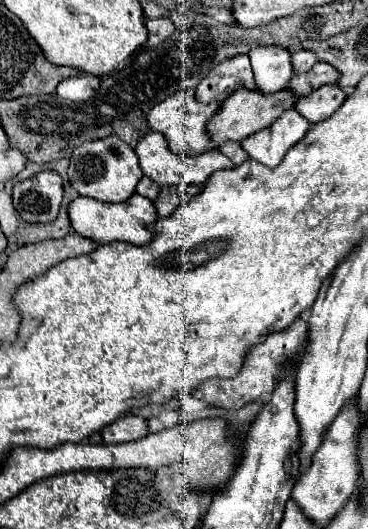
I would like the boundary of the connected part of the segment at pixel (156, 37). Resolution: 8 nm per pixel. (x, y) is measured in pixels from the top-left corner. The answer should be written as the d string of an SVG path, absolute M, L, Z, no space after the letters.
M147 19L145 21L147 31L149 31L149 41L145 45L145 49L155 49L159 43L163 43L173 31L175 31L175 23L171 19Z

